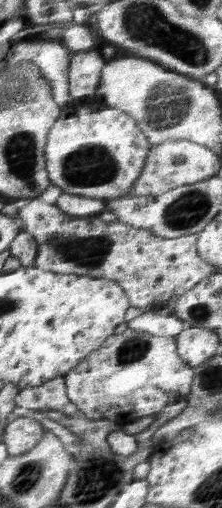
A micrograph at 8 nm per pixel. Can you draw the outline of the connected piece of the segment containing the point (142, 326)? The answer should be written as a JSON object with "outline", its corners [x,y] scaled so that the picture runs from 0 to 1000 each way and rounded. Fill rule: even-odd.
{"outline":[[[676,612],[577,634],[581,646],[725,663],[788,663],[838,648],[838,634],[775,614]]]}

